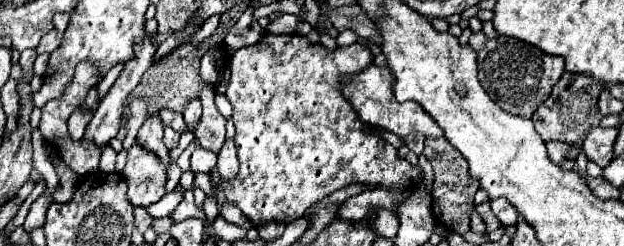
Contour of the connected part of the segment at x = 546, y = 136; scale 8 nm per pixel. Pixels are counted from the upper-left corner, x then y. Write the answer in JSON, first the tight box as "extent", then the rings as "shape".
{"extent":[533,71,605,145],"shape":[[[565,71],[559,79],[559,83],[553,87],[549,99],[545,103],[541,103],[537,107],[537,111],[533,113],[533,123],[537,133],[541,135],[543,141],[565,141],[569,145],[573,145],[575,141],[581,141],[589,129],[595,127],[597,121],[601,121],[601,113],[597,107],[599,95],[605,89],[605,85],[597,79],[593,79],[591,75],[583,75],[583,73],[569,73]]]}

